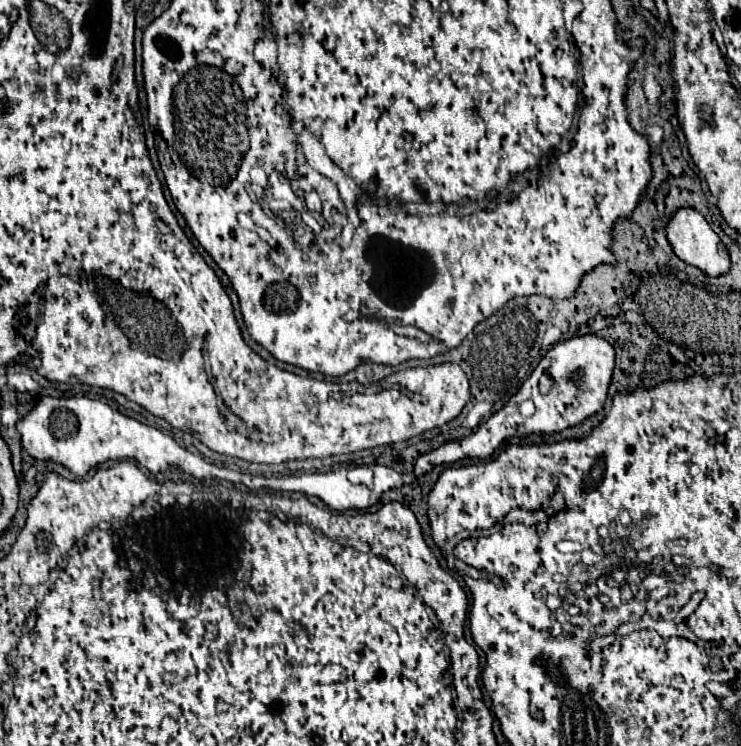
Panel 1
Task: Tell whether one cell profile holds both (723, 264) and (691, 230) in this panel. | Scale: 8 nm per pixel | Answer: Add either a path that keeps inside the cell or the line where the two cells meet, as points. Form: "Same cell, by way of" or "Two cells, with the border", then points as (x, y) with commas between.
Same cell, by way of (693, 229)

